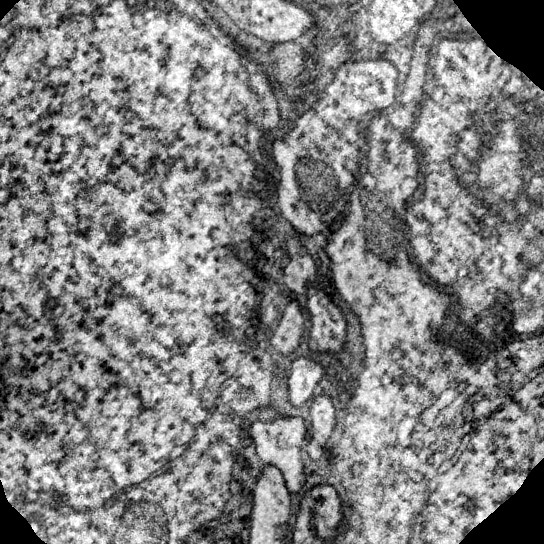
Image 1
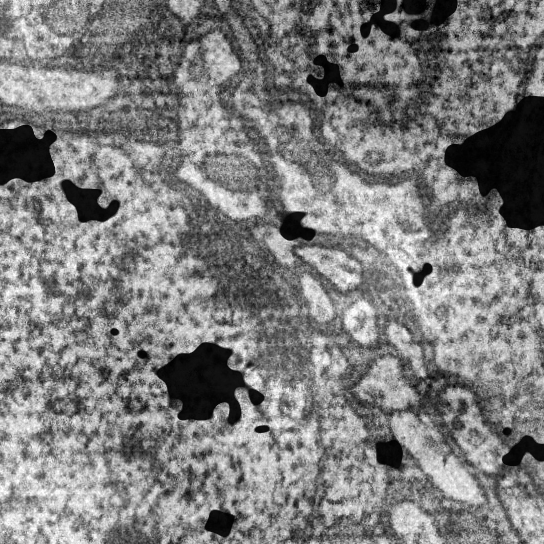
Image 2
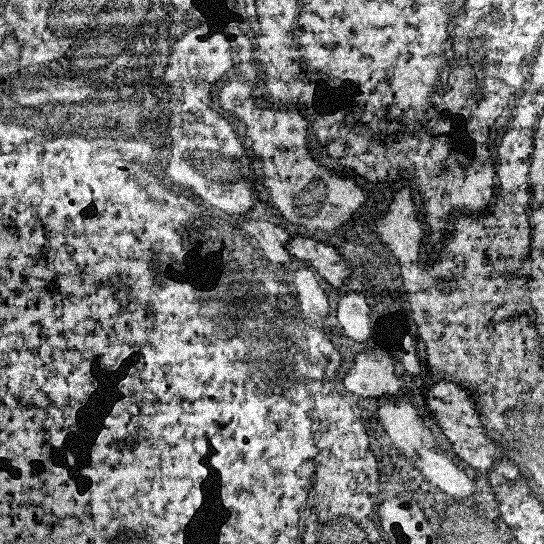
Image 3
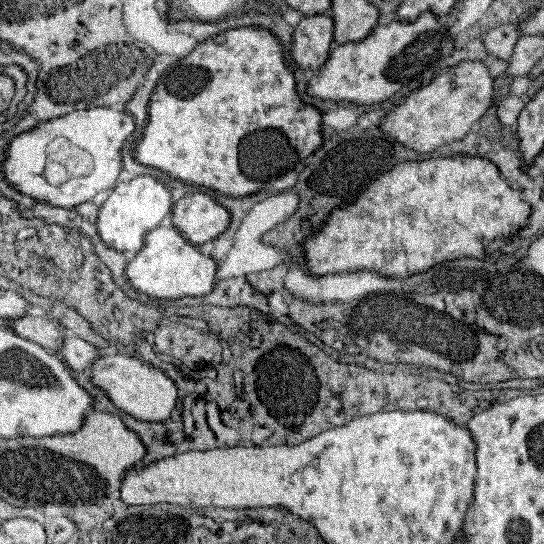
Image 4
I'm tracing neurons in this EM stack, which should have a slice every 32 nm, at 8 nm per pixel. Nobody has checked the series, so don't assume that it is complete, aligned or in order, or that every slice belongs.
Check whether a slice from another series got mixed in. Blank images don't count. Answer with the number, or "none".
4

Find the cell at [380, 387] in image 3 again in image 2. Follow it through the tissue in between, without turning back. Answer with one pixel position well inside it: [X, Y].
[384, 385]

